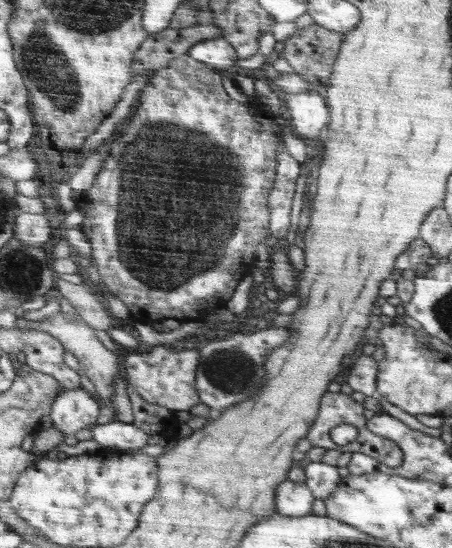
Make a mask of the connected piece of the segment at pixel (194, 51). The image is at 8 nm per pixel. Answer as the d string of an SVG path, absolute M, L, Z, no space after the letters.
M223 36L194 44L188 49L187 55L224 72L234 71L238 60L237 51Z

